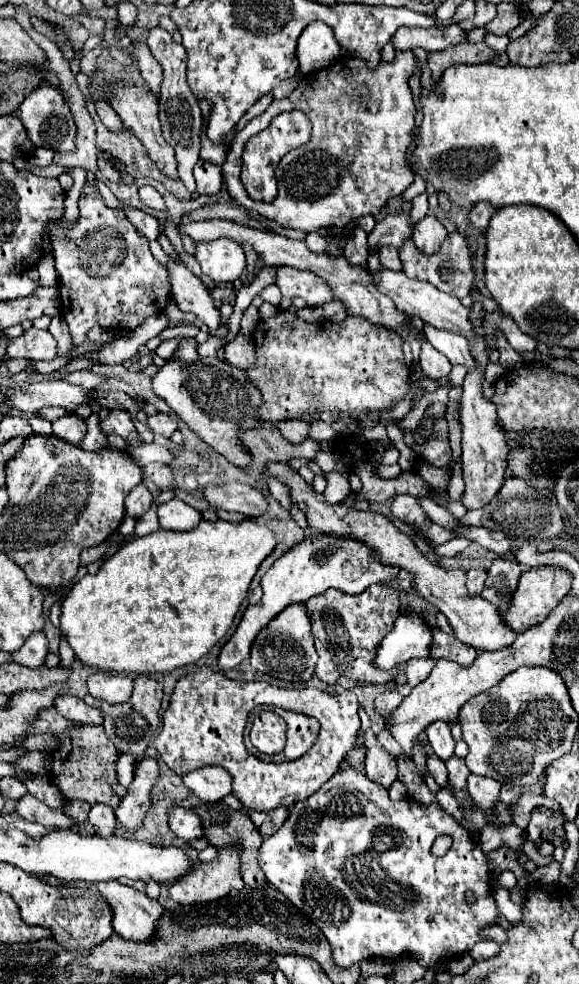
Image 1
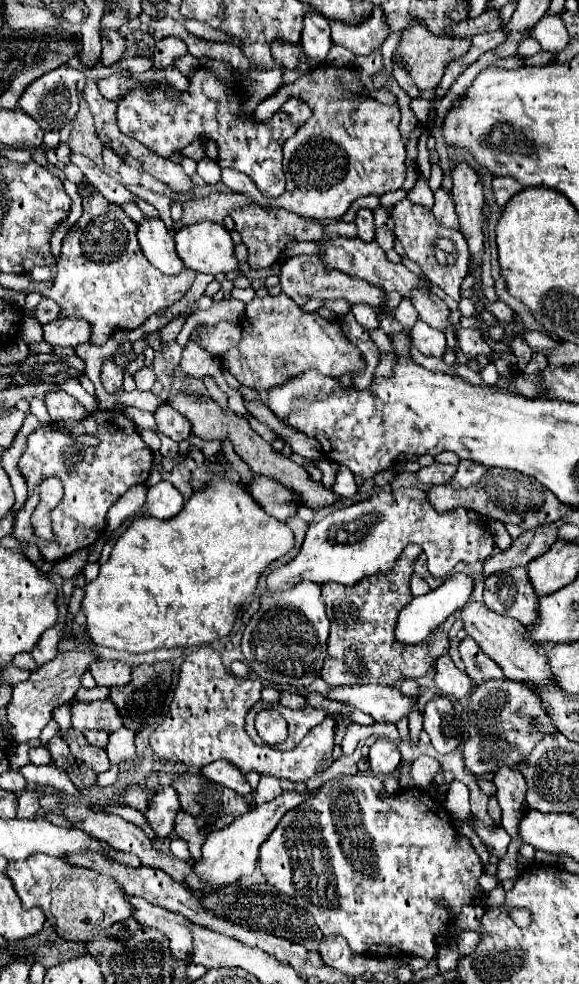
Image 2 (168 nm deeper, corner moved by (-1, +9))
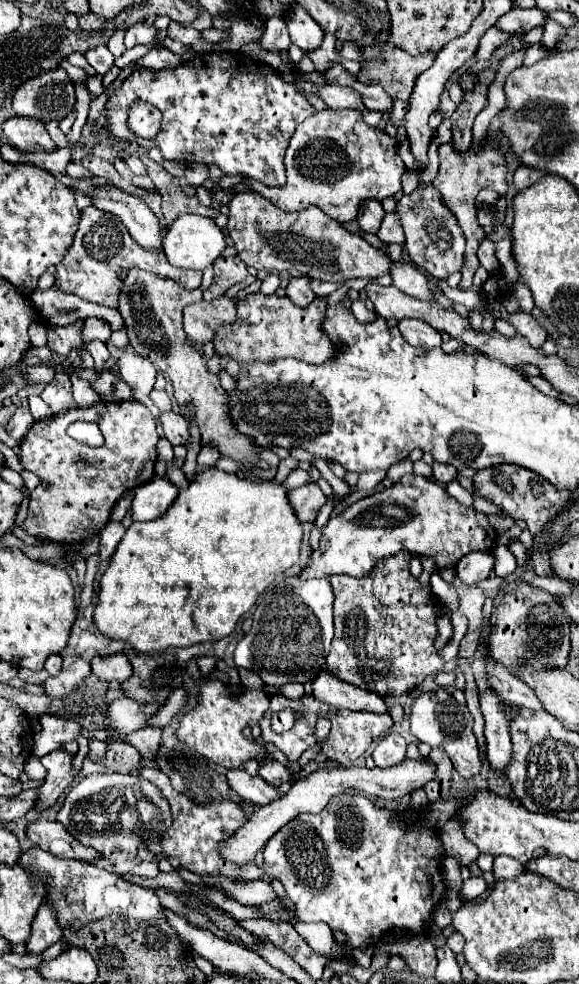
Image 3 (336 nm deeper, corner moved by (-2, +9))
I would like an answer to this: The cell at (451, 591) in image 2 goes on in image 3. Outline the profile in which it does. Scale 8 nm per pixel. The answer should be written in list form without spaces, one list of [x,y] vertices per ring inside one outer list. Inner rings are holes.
[[[483,550],[483,552],[471,552],[457,562],[457,568],[461,568],[461,582],[465,586],[475,586],[477,582],[489,578],[491,570],[495,564],[495,554],[493,550]]]

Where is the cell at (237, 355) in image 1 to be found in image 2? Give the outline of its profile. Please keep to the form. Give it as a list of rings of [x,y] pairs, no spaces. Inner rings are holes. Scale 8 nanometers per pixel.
[[[218,322],[214,328],[204,328],[198,336],[202,348],[214,356],[224,356],[236,342],[240,342],[240,324],[238,322]]]

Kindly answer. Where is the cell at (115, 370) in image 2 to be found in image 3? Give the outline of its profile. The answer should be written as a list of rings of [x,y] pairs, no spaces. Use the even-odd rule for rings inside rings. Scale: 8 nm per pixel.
[[[93,340],[93,342],[85,344],[85,348],[87,348],[87,352],[95,358],[95,366],[97,366],[97,370],[103,370],[105,360],[109,360],[107,344],[105,344],[105,342],[101,342],[101,340]]]

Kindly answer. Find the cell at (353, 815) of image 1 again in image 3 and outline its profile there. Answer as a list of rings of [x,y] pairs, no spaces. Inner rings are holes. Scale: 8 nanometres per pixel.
[[[351,790],[335,796],[319,814],[297,816],[267,842],[263,854],[265,874],[283,882],[287,896],[297,906],[295,918],[299,922],[325,922],[333,930],[345,932],[353,948],[377,944],[383,934],[393,928],[423,932],[445,892],[441,878],[443,844],[435,830],[423,828],[411,814],[405,814],[403,820],[391,820],[393,814],[395,812],[387,808],[375,808],[369,798]]]

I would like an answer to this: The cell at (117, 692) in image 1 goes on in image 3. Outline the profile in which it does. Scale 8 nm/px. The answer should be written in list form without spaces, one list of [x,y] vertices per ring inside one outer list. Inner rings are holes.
[[[123,652],[117,654],[107,654],[107,656],[97,656],[91,660],[91,670],[97,678],[107,680],[107,682],[125,682],[131,676],[131,662]]]

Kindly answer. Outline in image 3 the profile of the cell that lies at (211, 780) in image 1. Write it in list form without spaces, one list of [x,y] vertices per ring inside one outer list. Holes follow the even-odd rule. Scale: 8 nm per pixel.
[[[229,770],[227,772],[229,786],[247,802],[255,806],[265,806],[277,798],[281,798],[279,790],[269,786],[261,776],[251,776],[245,770]]]

